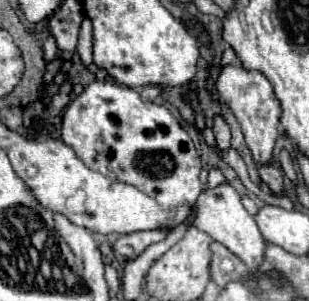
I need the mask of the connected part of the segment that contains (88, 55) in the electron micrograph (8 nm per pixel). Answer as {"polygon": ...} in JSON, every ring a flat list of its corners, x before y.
{"polygon":[[88,19,82,21,80,33,78,33,78,53,82,63,88,67,92,63,92,25]]}

